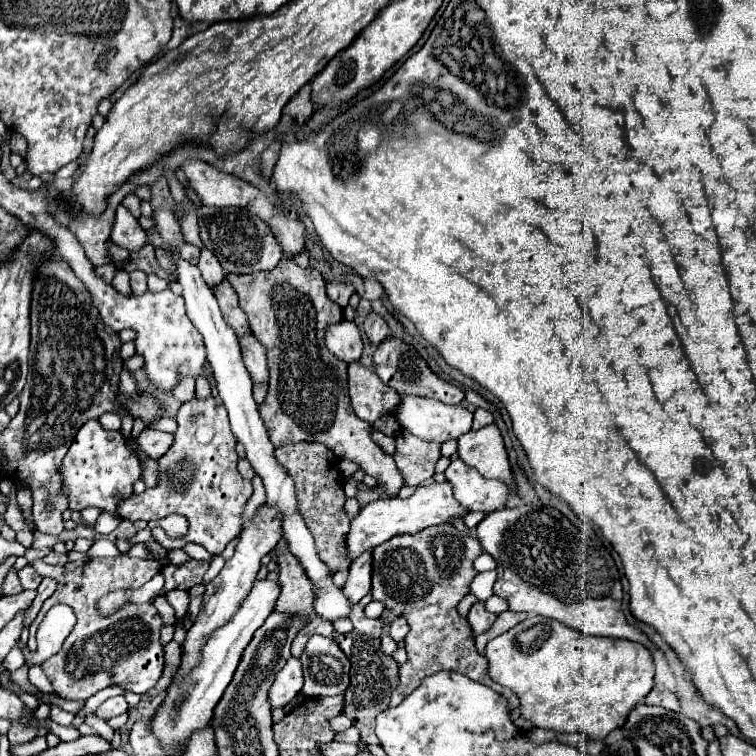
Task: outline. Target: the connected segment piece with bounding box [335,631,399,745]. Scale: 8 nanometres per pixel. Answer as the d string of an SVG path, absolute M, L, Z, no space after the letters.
M347 633L347 635L337 635L335 637L343 653L351 661L351 683L345 691L345 715L353 721L353 725L359 729L361 739L365 743L379 743L375 739L375 717L387 709L391 691L397 687L399 679L399 665L381 651L381 639L361 635L361 633Z

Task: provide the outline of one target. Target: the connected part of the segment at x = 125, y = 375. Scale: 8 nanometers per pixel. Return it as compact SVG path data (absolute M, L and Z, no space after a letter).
M127 369L121 371L121 385L119 385L119 389L121 389L121 393L127 395L127 397L137 395L137 381L135 381L135 377L133 377Z

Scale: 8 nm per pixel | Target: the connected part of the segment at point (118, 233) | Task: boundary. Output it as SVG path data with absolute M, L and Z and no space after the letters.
M123 205L117 211L111 241L123 249L129 249L129 251L139 251L143 245L149 243L147 233L141 229L139 221Z

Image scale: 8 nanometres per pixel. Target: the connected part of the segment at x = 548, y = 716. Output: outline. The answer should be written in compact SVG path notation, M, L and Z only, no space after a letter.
M537 615L527 617L507 633L491 639L485 645L485 657L489 663L489 677L517 693L523 719L531 721L539 729L555 733L581 733L591 741L605 741L611 731L623 727L631 709L653 689L655 663L647 647L625 639L589 637L561 625L555 619Z

